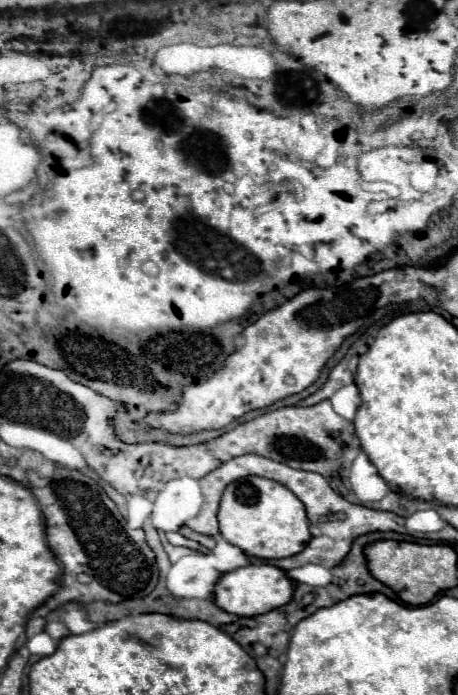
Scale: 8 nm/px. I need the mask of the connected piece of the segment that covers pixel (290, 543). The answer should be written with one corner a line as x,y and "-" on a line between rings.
245,477
229,483
221,497
217,521
219,533
231,545
237,545
247,555
259,559
291,557
305,549
311,539
303,503
285,485
265,477

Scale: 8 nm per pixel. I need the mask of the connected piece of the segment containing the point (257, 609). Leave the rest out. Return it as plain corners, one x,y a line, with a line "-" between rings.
261,563
261,565
247,565
229,573
223,573
213,589
213,603
221,607
227,613
239,615
239,617
255,617
269,613
285,603
289,603
293,597
293,583
285,575
283,569

